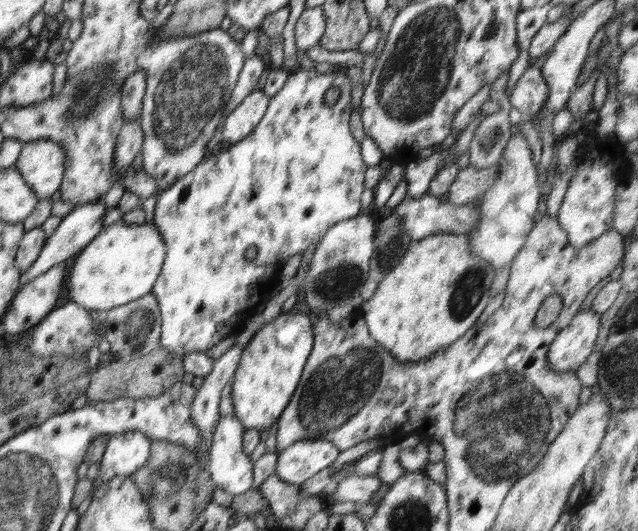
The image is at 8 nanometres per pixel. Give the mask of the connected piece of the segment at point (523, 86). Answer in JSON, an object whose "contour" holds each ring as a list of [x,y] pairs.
{"contour":[[[530,64],[529,68],[519,77],[509,95],[512,107],[521,113],[523,121],[536,117],[544,107],[549,96],[549,87],[542,77],[542,68]]]}

